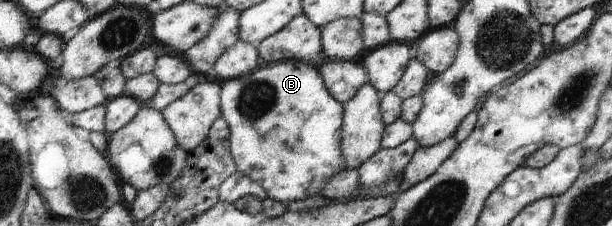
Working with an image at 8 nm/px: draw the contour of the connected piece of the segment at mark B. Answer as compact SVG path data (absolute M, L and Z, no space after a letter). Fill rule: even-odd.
M298 60L274 62L248 75L226 81L221 85L220 109L221 116L226 120L230 130L230 151L237 170L261 185L270 199L284 204L316 197L322 193L324 185L328 185L328 181L336 177L336 173L347 168L342 159L342 146L340 145L344 107L327 90L317 65ZM294 109L300 109L302 113L310 117L328 113L330 121L326 123L316 121L316 135L310 137L306 119L296 115Z

